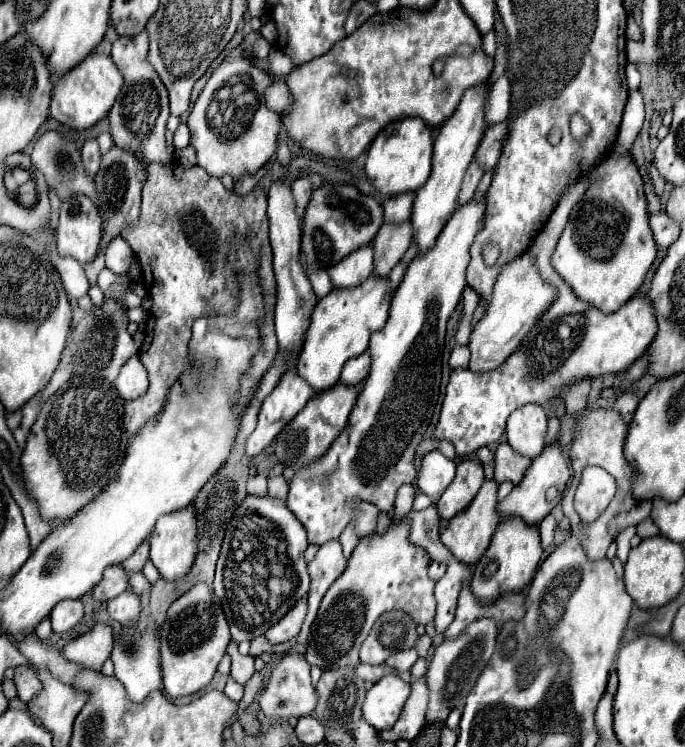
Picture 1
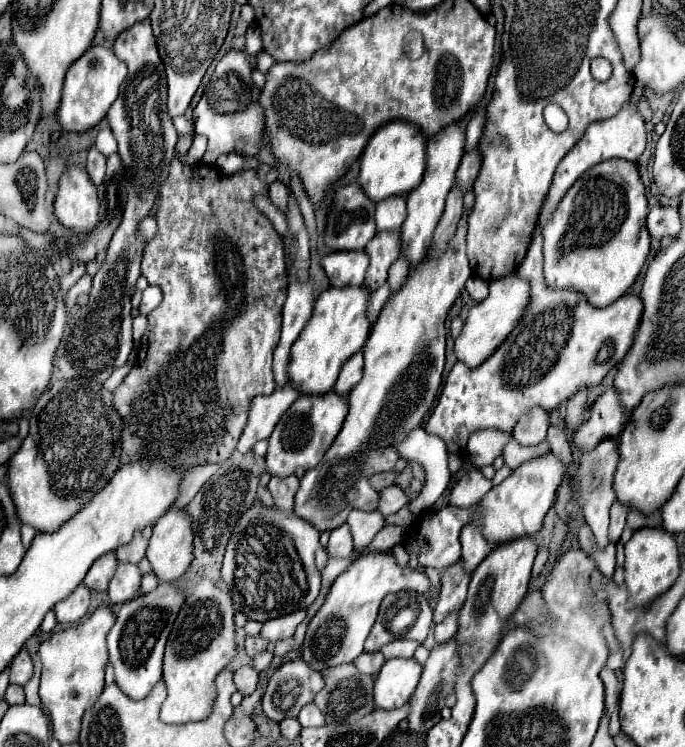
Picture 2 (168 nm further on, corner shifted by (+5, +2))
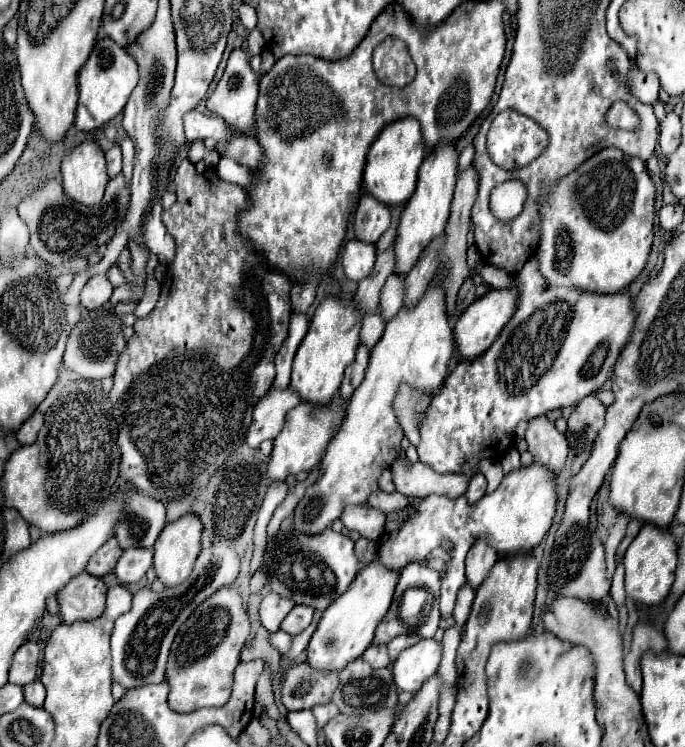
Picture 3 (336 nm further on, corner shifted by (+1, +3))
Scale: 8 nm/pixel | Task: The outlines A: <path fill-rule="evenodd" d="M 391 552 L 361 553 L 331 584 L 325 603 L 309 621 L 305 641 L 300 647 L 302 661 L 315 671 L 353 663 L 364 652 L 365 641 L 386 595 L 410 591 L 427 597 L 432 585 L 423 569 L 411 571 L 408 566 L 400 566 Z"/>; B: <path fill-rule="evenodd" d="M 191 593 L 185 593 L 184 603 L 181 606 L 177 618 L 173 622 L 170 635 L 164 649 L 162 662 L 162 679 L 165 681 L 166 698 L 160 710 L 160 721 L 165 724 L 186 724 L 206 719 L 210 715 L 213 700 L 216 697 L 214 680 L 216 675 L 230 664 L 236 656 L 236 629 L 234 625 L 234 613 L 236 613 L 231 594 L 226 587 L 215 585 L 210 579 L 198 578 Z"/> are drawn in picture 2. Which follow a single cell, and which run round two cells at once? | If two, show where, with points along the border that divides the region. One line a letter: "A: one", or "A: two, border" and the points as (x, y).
A: one
B: one

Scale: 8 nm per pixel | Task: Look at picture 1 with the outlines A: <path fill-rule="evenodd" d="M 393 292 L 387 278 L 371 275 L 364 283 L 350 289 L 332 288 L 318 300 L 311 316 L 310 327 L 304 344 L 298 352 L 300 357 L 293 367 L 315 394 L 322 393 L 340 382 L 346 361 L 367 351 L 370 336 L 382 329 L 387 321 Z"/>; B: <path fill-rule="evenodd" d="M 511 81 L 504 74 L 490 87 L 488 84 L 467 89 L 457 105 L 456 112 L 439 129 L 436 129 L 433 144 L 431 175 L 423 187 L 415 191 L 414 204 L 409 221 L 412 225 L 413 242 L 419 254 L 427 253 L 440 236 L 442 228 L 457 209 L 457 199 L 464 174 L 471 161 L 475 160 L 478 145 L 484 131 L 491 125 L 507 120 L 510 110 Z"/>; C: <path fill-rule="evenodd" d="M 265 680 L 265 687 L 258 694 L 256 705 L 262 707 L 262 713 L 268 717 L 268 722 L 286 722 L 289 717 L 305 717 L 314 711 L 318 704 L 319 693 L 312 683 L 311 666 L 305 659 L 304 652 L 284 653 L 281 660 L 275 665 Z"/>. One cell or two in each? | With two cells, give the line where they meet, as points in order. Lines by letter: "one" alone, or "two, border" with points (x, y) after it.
A: one
B: two, border (490, 87), (484, 103), (484, 119), (487, 126)
C: one

